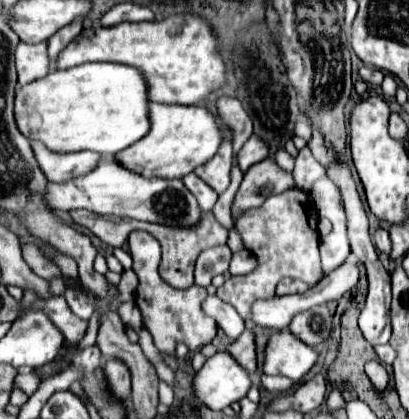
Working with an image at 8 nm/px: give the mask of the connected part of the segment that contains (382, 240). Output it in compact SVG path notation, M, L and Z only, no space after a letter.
M378 229L376 233L374 233L374 243L376 243L376 249L380 251L380 253L390 253L390 249L392 249L392 243L390 243L390 237L388 237L388 231L384 231L384 229Z

